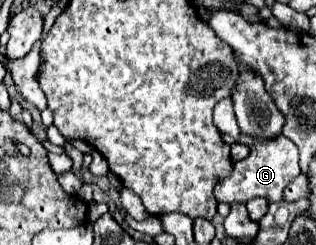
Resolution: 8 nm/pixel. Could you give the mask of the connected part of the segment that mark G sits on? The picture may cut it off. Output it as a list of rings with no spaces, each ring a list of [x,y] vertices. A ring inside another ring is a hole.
[[[224,98],[214,108],[214,124],[220,132],[230,134],[236,142],[246,144],[250,148],[250,156],[236,162],[234,170],[228,178],[216,184],[214,196],[218,202],[242,202],[246,204],[252,198],[266,198],[268,202],[280,202],[284,188],[300,174],[298,166],[298,148],[282,134],[278,134],[272,140],[264,138],[250,138],[250,134],[240,134],[240,128],[236,126],[236,116],[232,114],[232,100]]]

